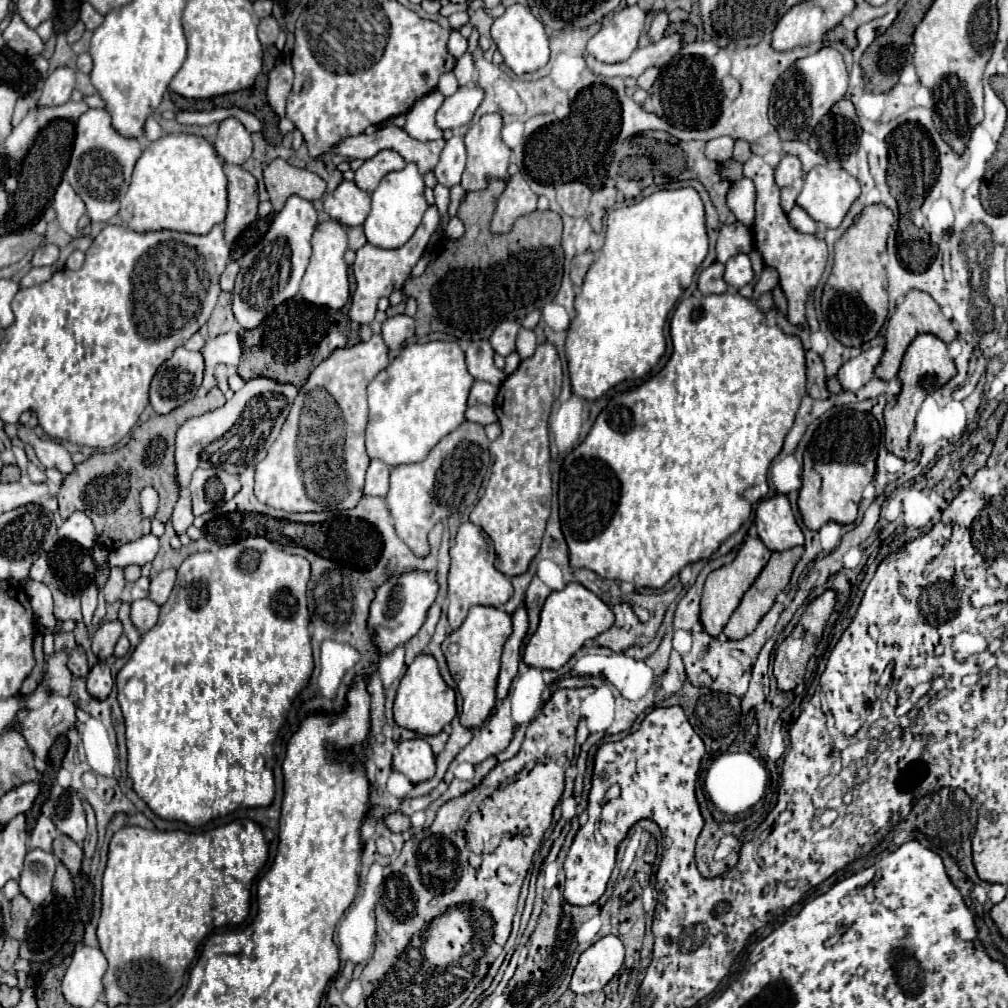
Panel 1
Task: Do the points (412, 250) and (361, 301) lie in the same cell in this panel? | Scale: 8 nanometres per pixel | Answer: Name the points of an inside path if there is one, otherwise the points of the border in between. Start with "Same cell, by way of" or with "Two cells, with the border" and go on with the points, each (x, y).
Same cell, by way of (364, 302)

